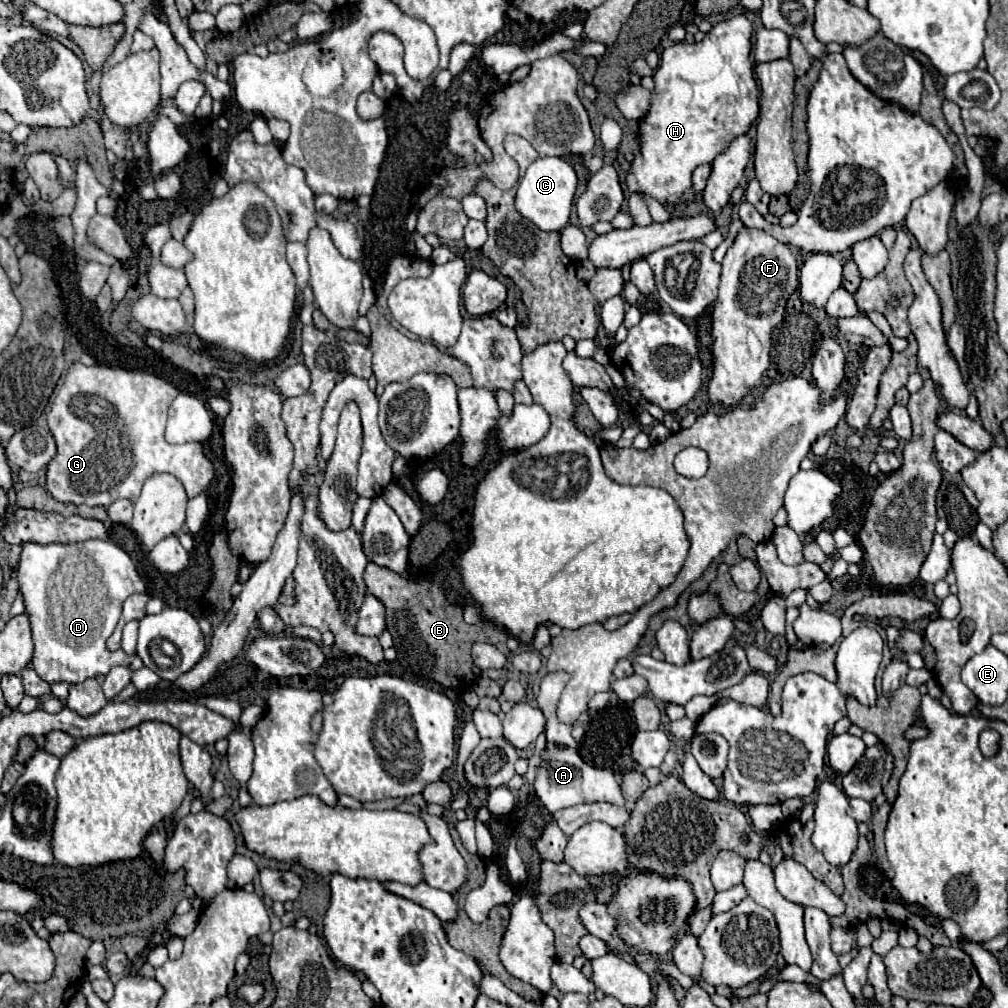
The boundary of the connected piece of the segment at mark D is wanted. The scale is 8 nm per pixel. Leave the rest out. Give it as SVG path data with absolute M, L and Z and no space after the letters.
M99 538L45 546L25 542L17 580L33 632L33 670L45 682L77 684L95 674L105 676L117 664L129 666L131 656L105 648L105 640L119 622L123 602L135 592L145 592L145 582L123 548Z

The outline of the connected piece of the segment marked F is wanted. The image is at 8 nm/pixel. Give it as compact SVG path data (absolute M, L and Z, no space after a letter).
M741 228L733 244L729 246L723 268L719 296L713 306L713 374L707 382L707 392L711 402L721 402L723 406L735 406L751 388L761 384L763 374L769 368L769 348L771 332L781 326L785 314L785 302L797 288L797 262L787 244L777 242L767 232L757 228Z

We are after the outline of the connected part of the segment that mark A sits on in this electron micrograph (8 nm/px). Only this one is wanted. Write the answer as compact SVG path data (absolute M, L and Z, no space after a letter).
M547 742L541 750L541 764L537 768L535 776L535 794L545 804L545 808L553 814L561 808L569 808L583 802L595 802L595 800L607 800L613 804L623 804L623 796L619 790L619 782L615 780L615 774L607 768L595 768L581 760L577 750Z

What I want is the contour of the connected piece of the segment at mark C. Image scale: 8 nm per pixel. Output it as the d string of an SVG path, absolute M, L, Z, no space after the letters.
M539 158L527 168L525 176L519 182L515 206L521 216L525 216L541 230L561 232L569 222L575 190L577 190L577 174L571 164L567 164L563 158Z

